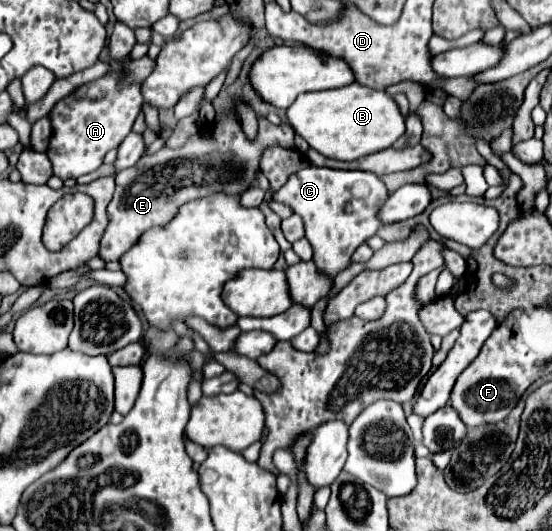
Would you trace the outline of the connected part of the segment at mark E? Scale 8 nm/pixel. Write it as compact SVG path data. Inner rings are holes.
M225 117L221 123L213 125L213 135L215 141L205 141L199 135L193 135L181 149L167 149L163 147L161 151L153 153L153 155L143 155L139 159L139 163L135 163L133 167L121 171L115 177L115 195L107 207L107 215L109 215L109 225L105 229L105 235L101 239L99 245L99 257L103 261L117 261L125 251L131 249L131 245L139 239L139 235L143 235L143 231L155 227L155 225L163 225L171 221L171 215L175 215L175 211L195 199L195 197L203 197L203 195L211 195L215 191L225 191L225 193L243 193L249 185L255 183L255 171L259 169L259 151L263 151L263 147L295 147L293 143L293 127L289 125L271 125L267 119L259 119L259 135L255 141L249 141L241 129L241 125L237 121L233 121L231 117Z

